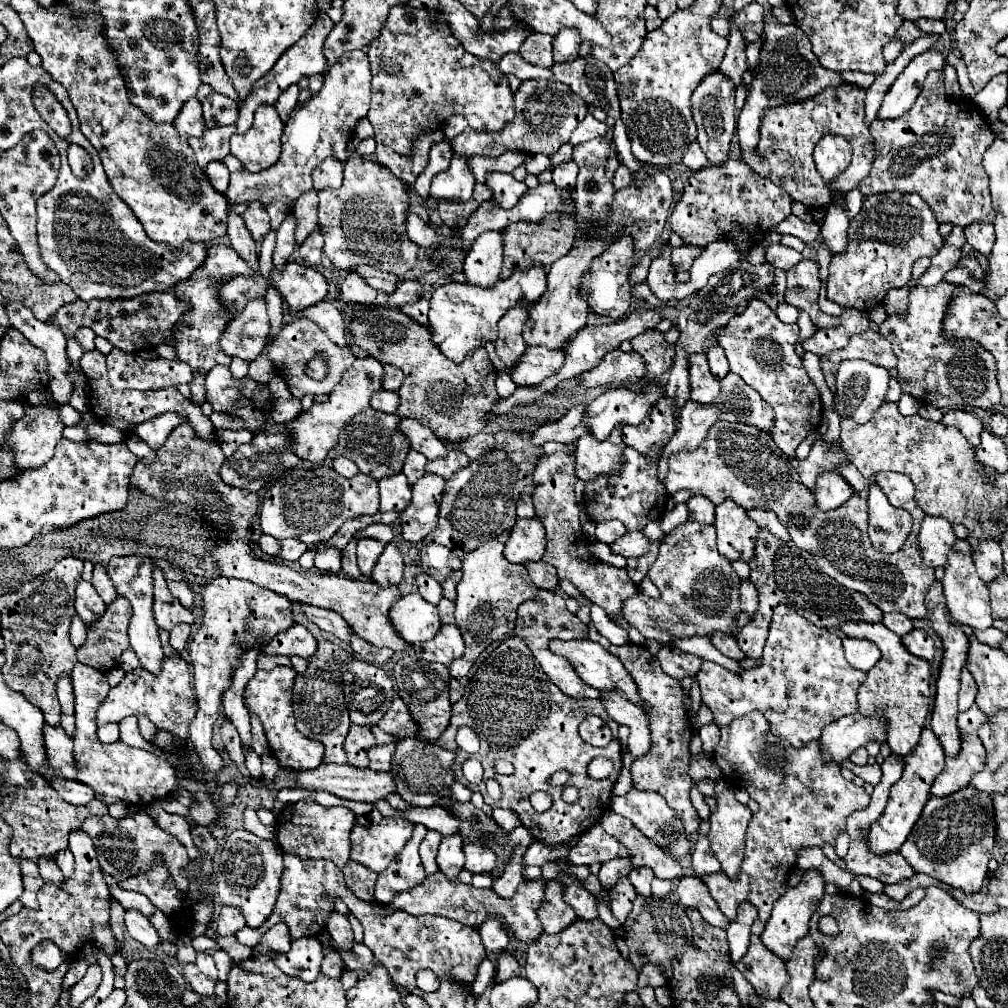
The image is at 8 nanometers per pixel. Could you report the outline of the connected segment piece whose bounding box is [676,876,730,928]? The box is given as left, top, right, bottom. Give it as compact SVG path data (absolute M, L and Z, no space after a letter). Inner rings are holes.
M696 876L680 878L676 892L678 892L680 902L688 908L696 908L708 924L718 926L718 928L726 928L730 924L730 920L722 914L716 900L710 896L706 884L700 878L696 878Z

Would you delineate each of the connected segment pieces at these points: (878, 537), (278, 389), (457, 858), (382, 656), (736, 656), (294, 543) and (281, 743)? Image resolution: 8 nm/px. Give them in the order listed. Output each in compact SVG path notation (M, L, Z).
M872 484L868 494L868 538L872 546L884 554L894 554L902 548L910 528L910 514L890 506L884 492Z
M274 376L274 378L268 382L268 386L270 386L270 390L272 390L272 394L274 394L274 396L292 398L292 394L290 394L290 390L288 390L288 386L286 386L284 378L280 378L280 376Z
M460 834L444 836L438 848L438 868L448 880L456 880L464 868L464 852L462 852L462 838Z
M352 632L350 646L352 646L354 654L356 654L360 660L370 662L370 664L378 664L378 666L382 666L384 662L388 662L388 660L394 656L392 650L388 650L388 648L376 648L376 646L364 642L362 638L358 638L354 632Z
M712 634L712 644L726 656L730 656L732 660L746 660L748 656L740 650L738 642L734 636L728 636L728 634Z
M282 540L280 542L280 558L286 562L298 562L298 558L306 552L306 544L300 540Z
M278 666L270 672L258 670L252 682L246 686L246 704L248 708L256 714L265 731L270 752L278 760L278 766L284 770L308 770L316 768L322 764L322 744L304 738L296 726L294 726L294 714L292 714L292 700L290 700L290 690L292 690L292 680L294 680L294 670L286 666Z

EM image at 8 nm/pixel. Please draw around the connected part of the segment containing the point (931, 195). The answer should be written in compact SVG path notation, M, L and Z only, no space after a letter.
M928 72L928 78L924 80L922 92L918 94L912 108L894 120L880 120L876 118L870 124L870 132L874 136L876 146L876 160L872 164L872 170L868 178L858 182L858 190L862 196L882 194L882 192L918 192L924 202L934 210L938 222L952 222L954 226L966 228L974 222L992 222L994 210L988 194L988 174L982 168L982 154L992 146L994 134L980 114L976 110L976 104L972 100L966 102L952 102L946 96L944 90L944 74L942 72Z

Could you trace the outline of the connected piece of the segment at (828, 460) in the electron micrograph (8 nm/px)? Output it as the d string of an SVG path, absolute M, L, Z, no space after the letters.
M820 438L812 444L810 456L806 460L792 460L792 468L798 472L800 476L800 484L804 484L806 488L812 488L816 484L816 476L822 470L836 470L838 464L848 462L844 450L840 448L840 444L836 448L828 448Z

